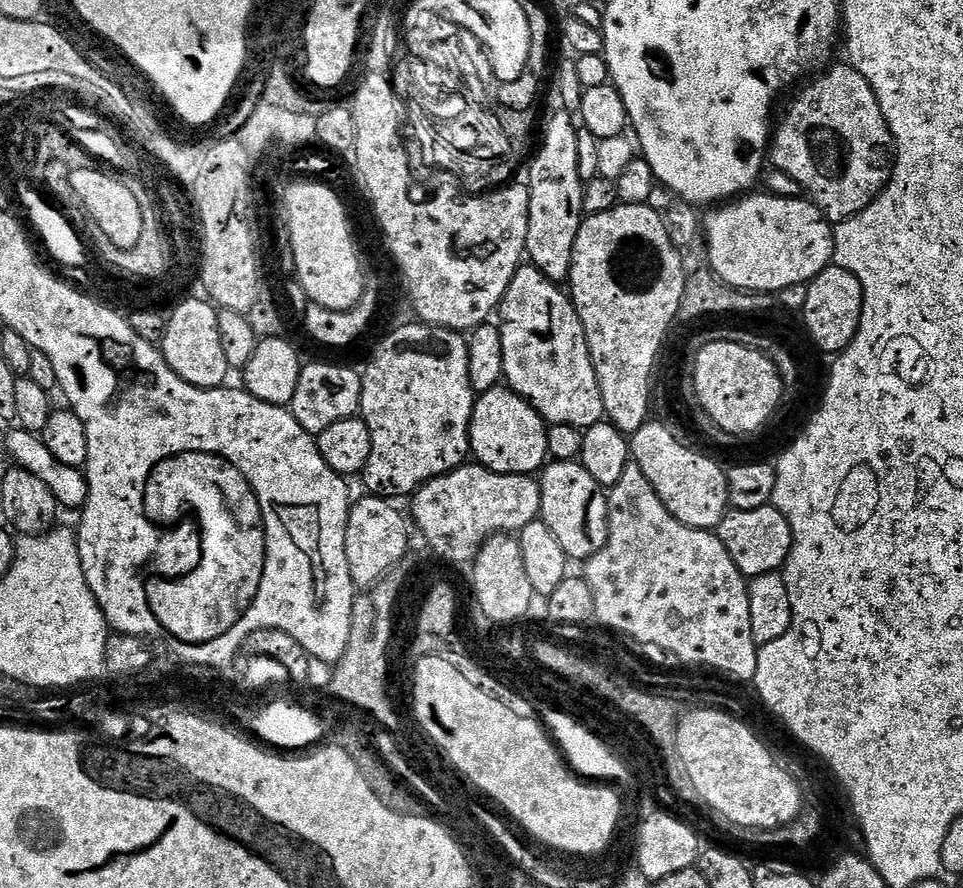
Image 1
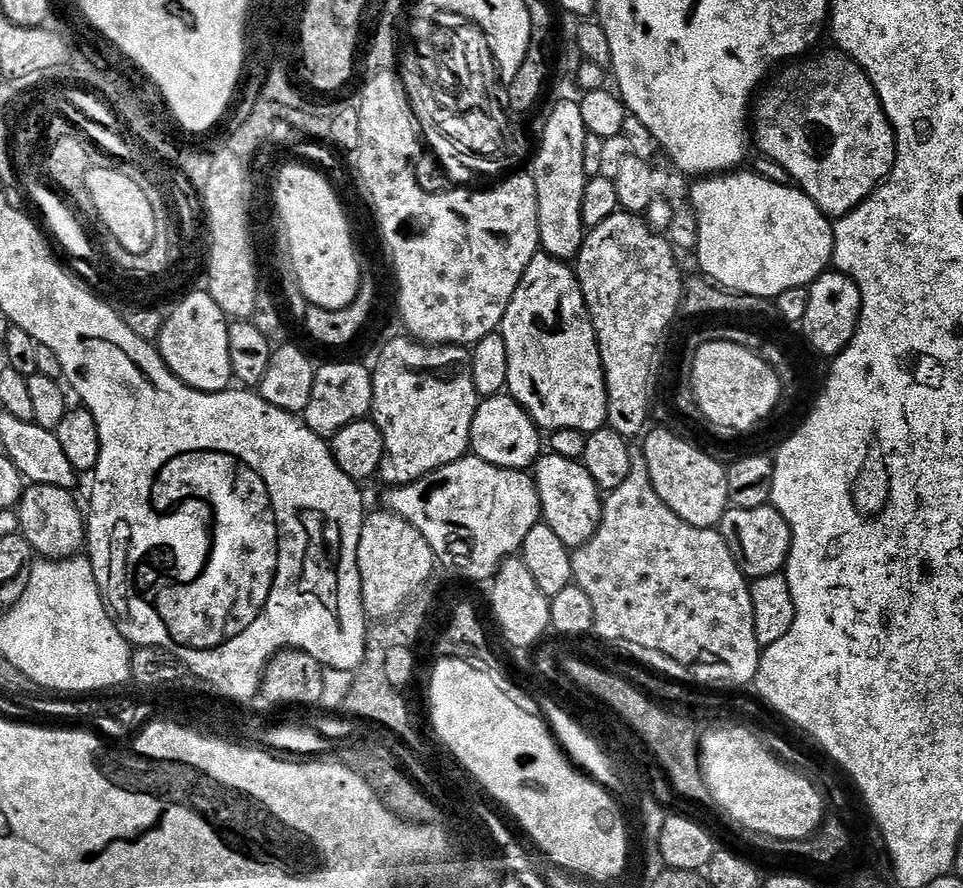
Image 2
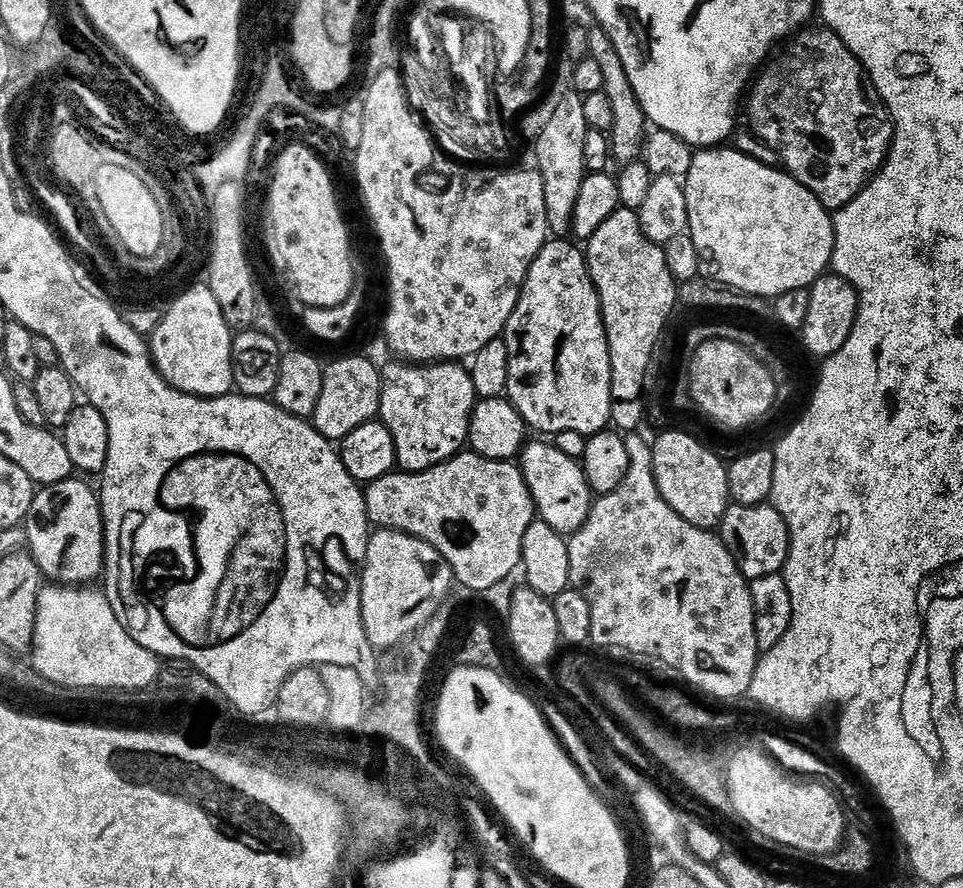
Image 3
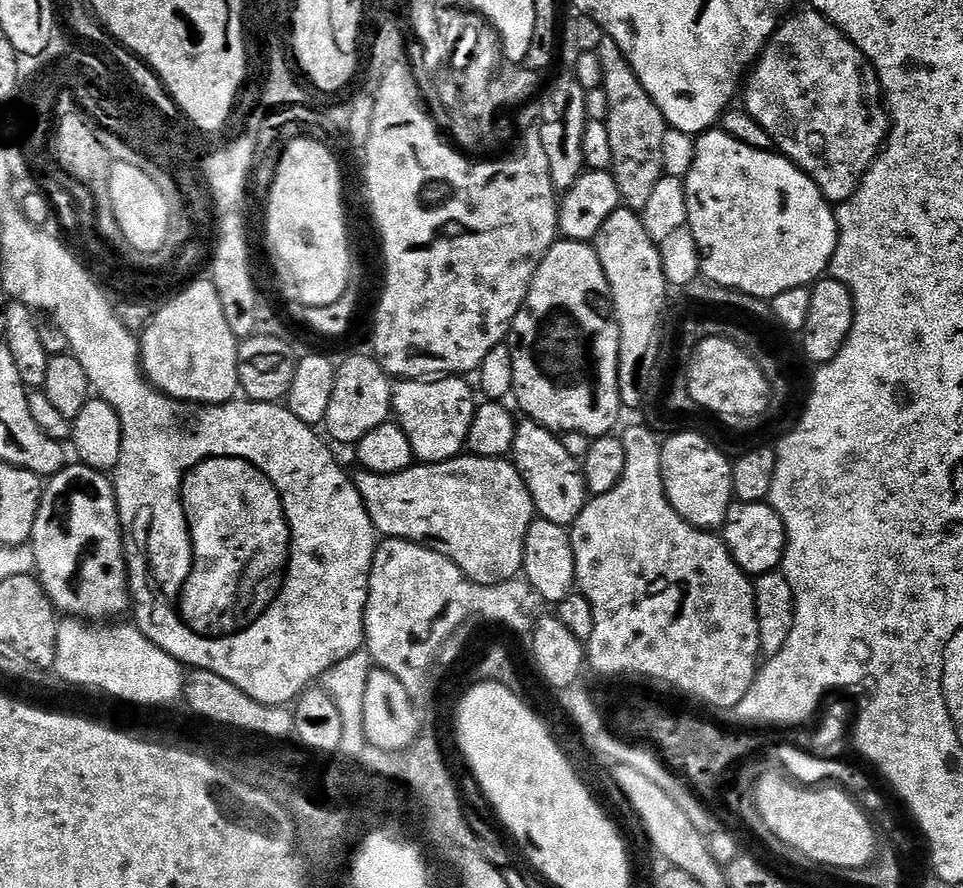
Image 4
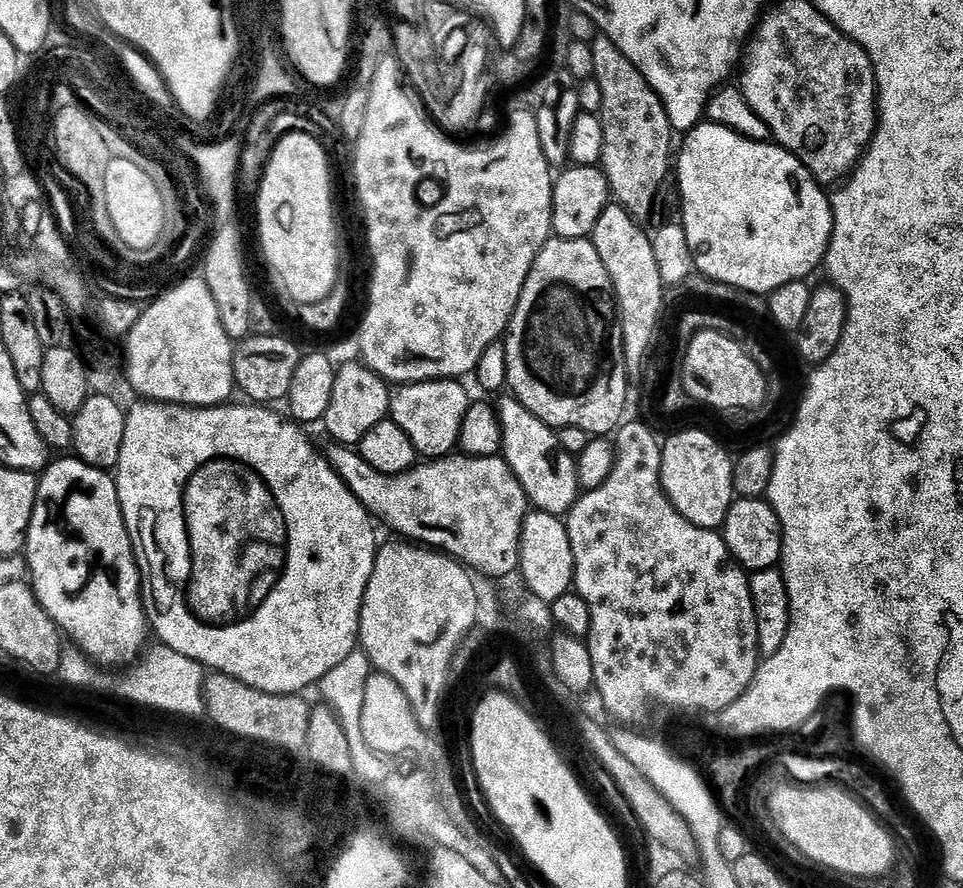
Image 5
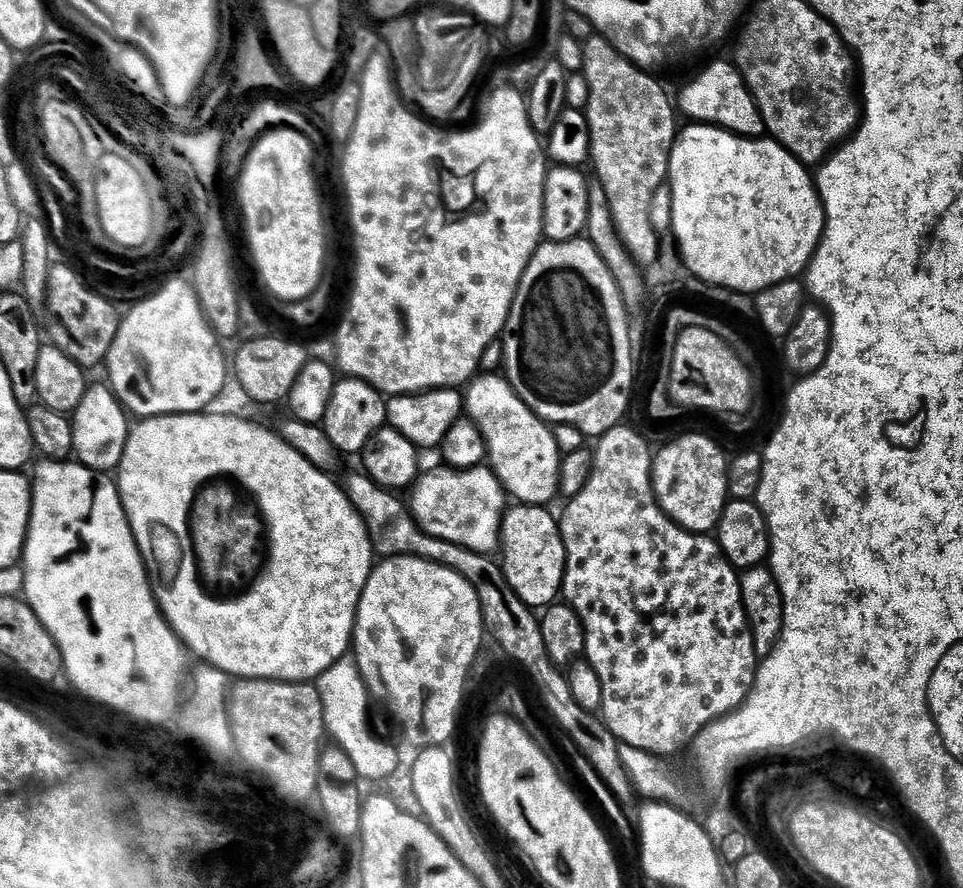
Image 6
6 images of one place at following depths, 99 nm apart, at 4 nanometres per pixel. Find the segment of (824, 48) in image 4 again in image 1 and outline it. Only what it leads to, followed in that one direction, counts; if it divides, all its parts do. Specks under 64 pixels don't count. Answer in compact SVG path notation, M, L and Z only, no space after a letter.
M843 62L837 68L829 67L823 74L817 75L811 81L812 85L793 102L788 108L788 113L784 116L784 121L779 124L774 132L774 143L770 148L770 160L777 164L786 175L792 180L797 180L802 187L805 188L807 195L811 197L817 208L828 217L829 221L839 222L842 220L849 220L850 217L859 214L863 208L868 208L872 205L872 201L885 191L889 180L892 179L892 170L894 167L894 137L892 132L888 129L888 119L884 117L882 106L878 102L878 98L874 94L874 90L870 86L870 82L866 82L866 78L858 69L852 67L851 63Z

